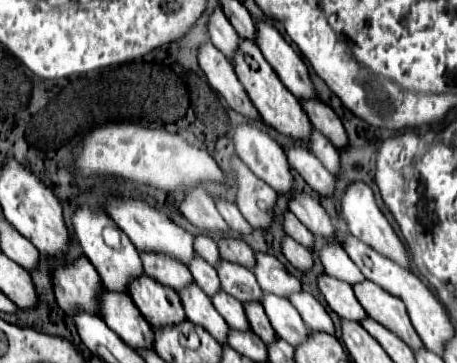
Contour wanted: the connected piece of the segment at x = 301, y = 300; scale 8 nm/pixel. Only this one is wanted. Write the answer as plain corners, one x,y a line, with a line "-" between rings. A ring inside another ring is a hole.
299,292
295,296
289,296
289,302
297,308
297,312
301,314
303,322
313,330
313,332
327,332
327,334
335,334
335,324
331,320
331,316
327,314
327,310
323,308
323,304
313,298
309,292

